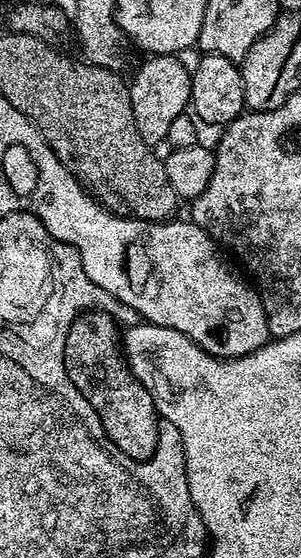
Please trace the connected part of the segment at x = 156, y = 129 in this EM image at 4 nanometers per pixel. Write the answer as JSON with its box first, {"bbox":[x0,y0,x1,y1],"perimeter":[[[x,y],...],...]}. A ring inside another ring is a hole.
{"bbox":[128,55,192,145],"perimeter":[[[152,55],[136,71],[136,76],[130,79],[128,92],[130,101],[134,105],[134,125],[138,125],[138,133],[142,141],[150,145],[163,144],[170,133],[170,125],[179,115],[185,114],[189,110],[192,102],[192,71],[184,68],[183,58],[176,55]]]}

